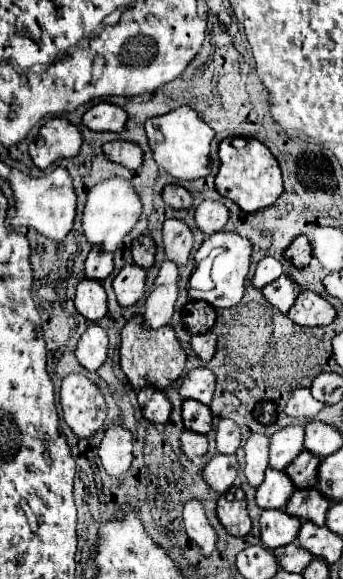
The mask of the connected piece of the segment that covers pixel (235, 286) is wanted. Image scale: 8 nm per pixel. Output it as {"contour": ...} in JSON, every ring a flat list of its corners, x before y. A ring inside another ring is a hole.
{"contour":[[218,231,214,235,208,235,202,243,202,247,196,251,194,259,200,261,204,259,214,247,226,247,226,253,222,253,216,261,214,261,214,269,212,269,212,279,216,283,216,287,212,291,196,291,196,289,190,289,188,295,192,299,202,299,206,303,210,303,212,307,220,309,220,307,234,307,240,303,240,299,244,297,244,291,246,291,246,275,248,275,248,269,250,269,250,263,252,263,252,243,250,239,244,239,242,235,238,233,232,233,232,231]]}

